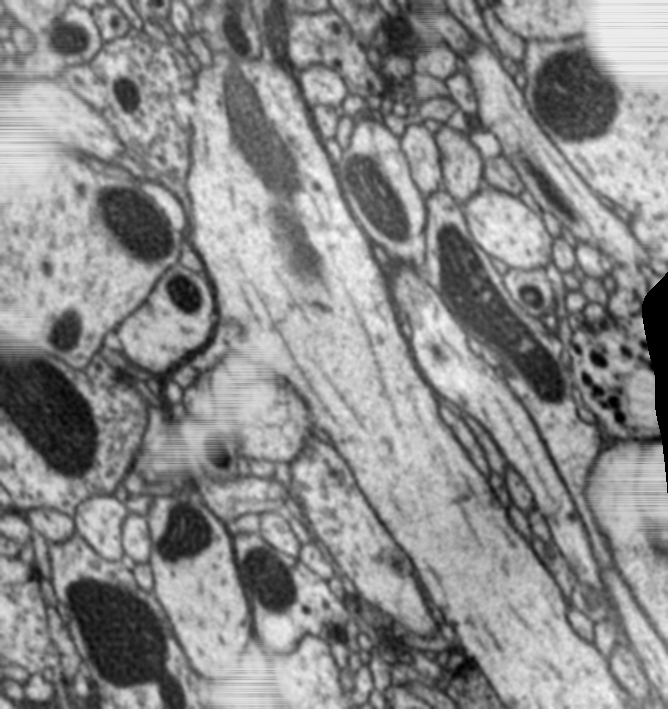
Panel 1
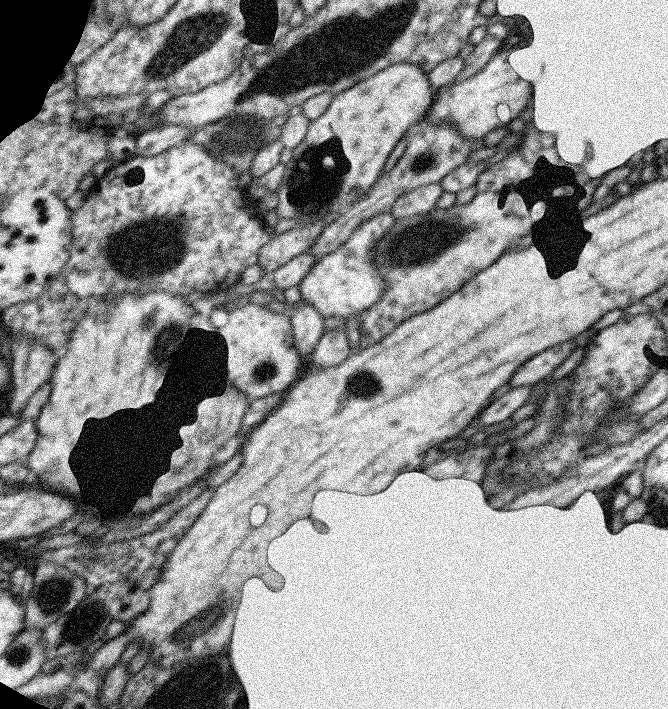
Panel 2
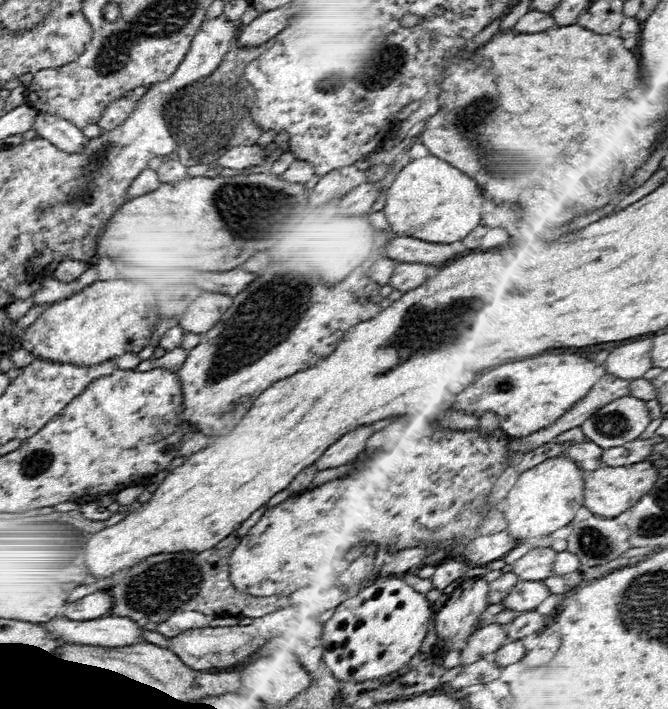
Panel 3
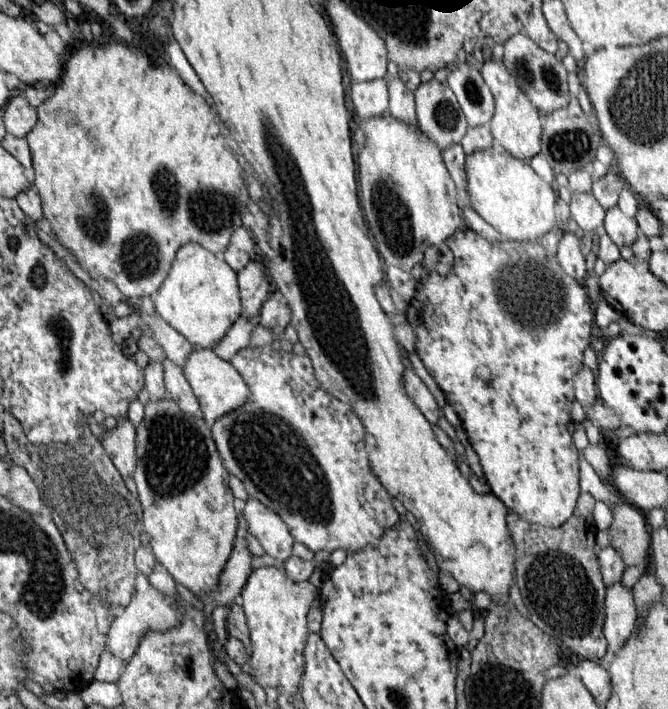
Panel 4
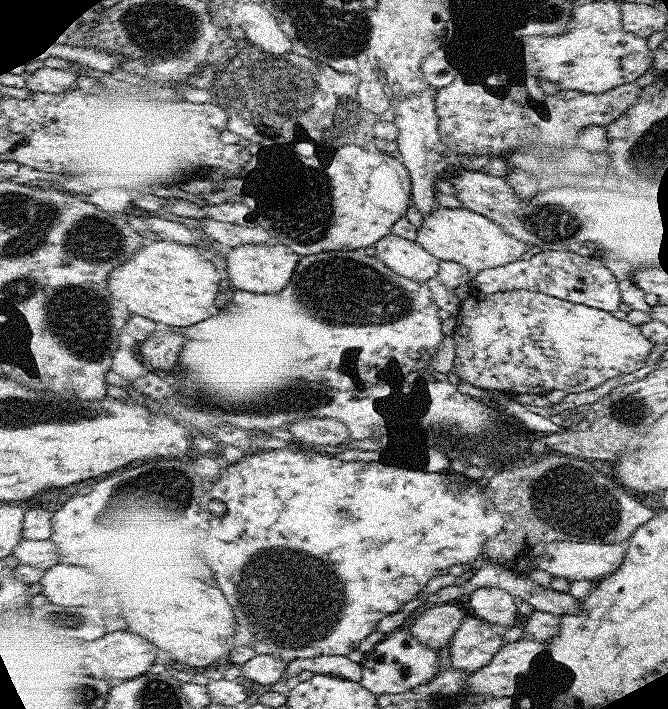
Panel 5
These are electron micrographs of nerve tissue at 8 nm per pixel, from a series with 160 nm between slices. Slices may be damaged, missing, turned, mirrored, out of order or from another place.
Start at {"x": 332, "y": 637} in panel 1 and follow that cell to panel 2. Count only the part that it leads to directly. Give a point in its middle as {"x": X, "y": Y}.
{"x": 435, "y": 151}

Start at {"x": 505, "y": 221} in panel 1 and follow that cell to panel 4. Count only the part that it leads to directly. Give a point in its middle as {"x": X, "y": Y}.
{"x": 521, "y": 207}

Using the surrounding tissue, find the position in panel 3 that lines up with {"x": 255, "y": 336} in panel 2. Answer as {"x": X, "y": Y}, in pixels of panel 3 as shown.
{"x": 415, "y": 198}

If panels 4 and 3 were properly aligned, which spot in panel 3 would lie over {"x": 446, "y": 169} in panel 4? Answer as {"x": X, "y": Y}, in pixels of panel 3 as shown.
{"x": 577, "y": 427}

